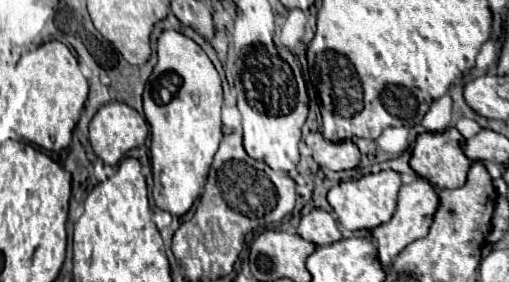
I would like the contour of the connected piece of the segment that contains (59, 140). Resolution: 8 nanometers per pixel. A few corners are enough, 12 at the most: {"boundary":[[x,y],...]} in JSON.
{"boundary":[[52,40],[18,62],[30,92],[16,132],[46,152],[66,148],[88,80]]}

